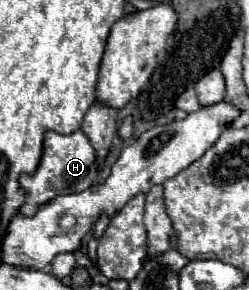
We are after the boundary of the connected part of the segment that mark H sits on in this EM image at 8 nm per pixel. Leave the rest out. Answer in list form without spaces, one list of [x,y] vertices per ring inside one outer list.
[[[77,130],[73,134],[57,134],[57,132],[47,132],[45,134],[45,144],[43,144],[43,158],[39,162],[39,168],[35,174],[27,176],[23,174],[19,178],[21,186],[27,192],[27,200],[21,208],[21,214],[35,214],[35,210],[49,202],[51,198],[59,196],[59,194],[75,194],[75,192],[83,192],[87,186],[95,184],[99,180],[99,170],[97,170],[97,152],[91,146],[89,138]]]

